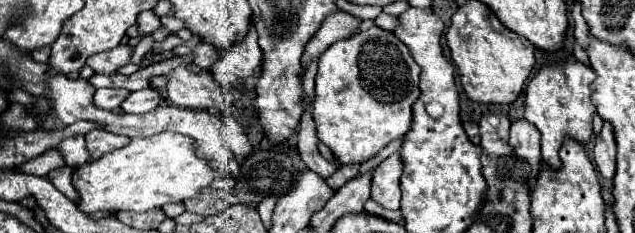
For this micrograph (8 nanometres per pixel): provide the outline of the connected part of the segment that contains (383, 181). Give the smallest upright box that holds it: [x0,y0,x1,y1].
[371,153,403,209]

